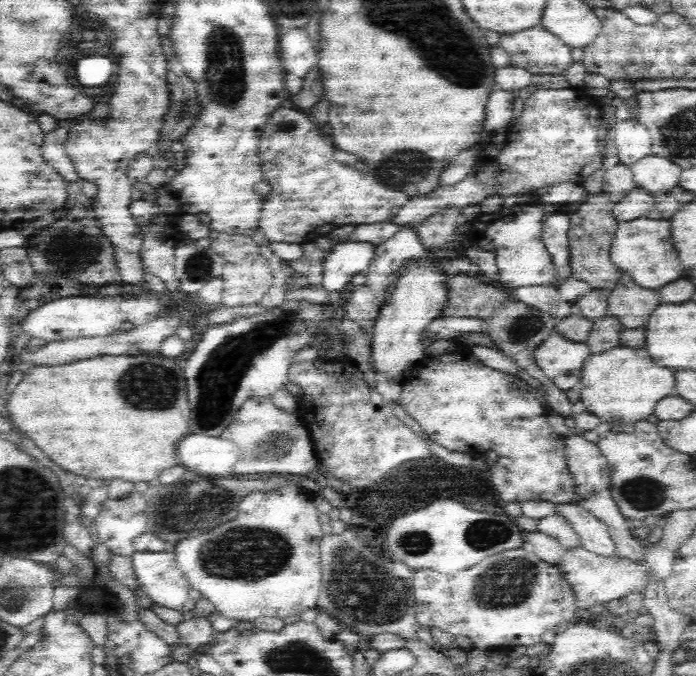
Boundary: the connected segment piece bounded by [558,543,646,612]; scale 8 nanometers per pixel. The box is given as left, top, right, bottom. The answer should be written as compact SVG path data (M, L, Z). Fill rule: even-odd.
M576 544L574 548L566 549L558 563L564 580L570 587L570 593L574 599L574 612L576 610L588 610L598 604L608 604L616 598L622 598L630 590L644 590L644 569L636 563L622 557L603 557L584 548L582 544Z

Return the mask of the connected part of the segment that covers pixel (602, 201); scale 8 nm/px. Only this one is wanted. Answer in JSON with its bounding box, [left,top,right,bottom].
[569,194,621,291]

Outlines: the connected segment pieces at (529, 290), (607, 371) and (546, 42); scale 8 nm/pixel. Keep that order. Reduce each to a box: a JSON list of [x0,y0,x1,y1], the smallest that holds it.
[[514,285,578,320],[579,348,675,425],[498,25,572,74]]

